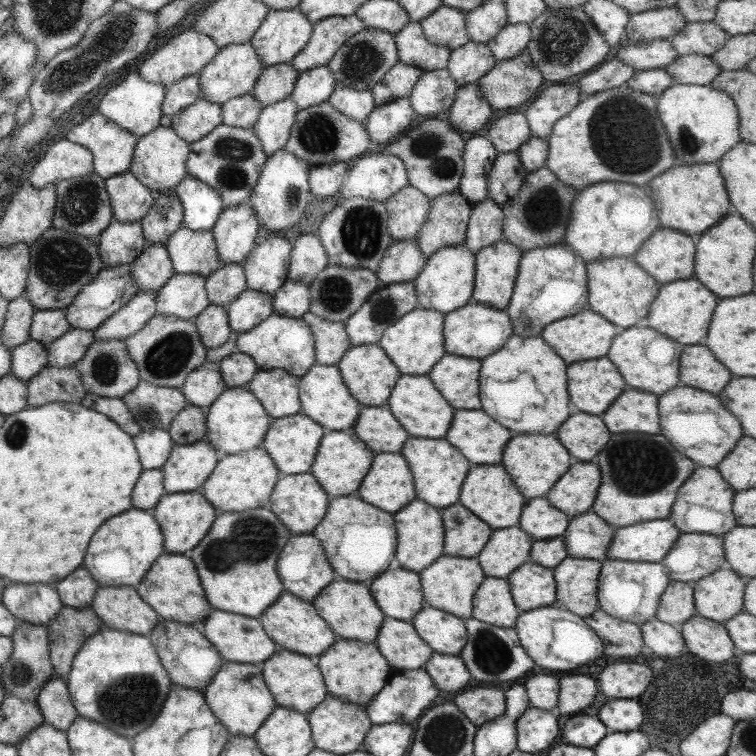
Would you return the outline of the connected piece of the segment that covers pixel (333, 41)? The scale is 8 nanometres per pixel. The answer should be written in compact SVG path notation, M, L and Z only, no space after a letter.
M354 14L319 20L312 26L306 46L289 63L298 73L326 65L351 36L364 29L363 22Z

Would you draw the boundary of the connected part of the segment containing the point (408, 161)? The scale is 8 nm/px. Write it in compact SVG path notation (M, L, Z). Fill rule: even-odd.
M429 117L403 131L395 141L383 147L382 153L401 160L406 168L408 185L431 200L441 194L457 191L463 170L462 151L465 137L453 129L449 122Z

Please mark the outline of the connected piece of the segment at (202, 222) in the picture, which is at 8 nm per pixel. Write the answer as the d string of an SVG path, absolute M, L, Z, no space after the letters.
M187 174L179 181L174 190L177 193L177 197L179 197L179 201L181 201L181 208L183 209L181 224L193 231L211 230L219 213L222 211L221 197L209 185Z

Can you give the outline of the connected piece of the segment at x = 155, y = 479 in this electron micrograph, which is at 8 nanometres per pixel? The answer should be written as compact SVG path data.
M142 470L130 495L132 507L150 512L164 494L161 470Z

